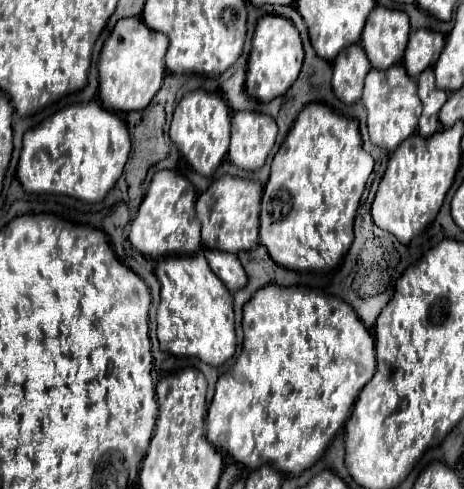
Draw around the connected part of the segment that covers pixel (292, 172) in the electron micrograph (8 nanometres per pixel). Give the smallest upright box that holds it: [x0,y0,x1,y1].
[259,104,373,272]

